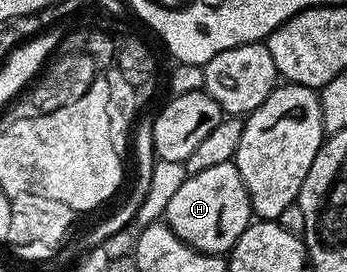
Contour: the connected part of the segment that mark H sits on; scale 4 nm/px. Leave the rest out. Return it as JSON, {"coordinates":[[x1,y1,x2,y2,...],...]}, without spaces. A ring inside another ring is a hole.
{"coordinates":[[231,161,185,177,175,196,171,196,167,203,163,221,175,236,179,236,179,240,191,248,204,254,225,256,233,249,239,236,243,236,253,217,243,176,239,176,239,168]]}

